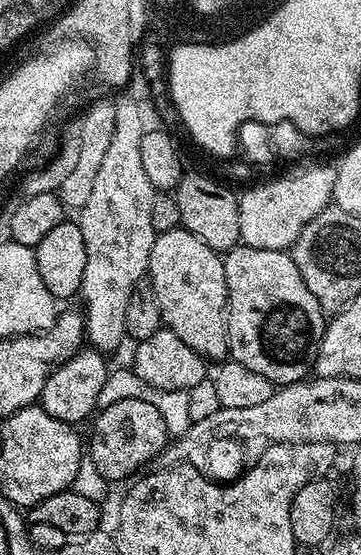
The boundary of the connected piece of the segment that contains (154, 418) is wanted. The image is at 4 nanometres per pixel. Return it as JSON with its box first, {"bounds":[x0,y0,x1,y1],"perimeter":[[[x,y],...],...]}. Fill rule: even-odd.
{"bounds":[87,398,171,481],"perimeter":[[[152,398],[115,401],[115,405],[100,408],[92,416],[92,423],[93,432],[87,435],[87,457],[95,461],[101,476],[110,481],[136,476],[144,463],[164,452],[171,439],[171,428],[163,421],[163,413],[159,413]]]}

